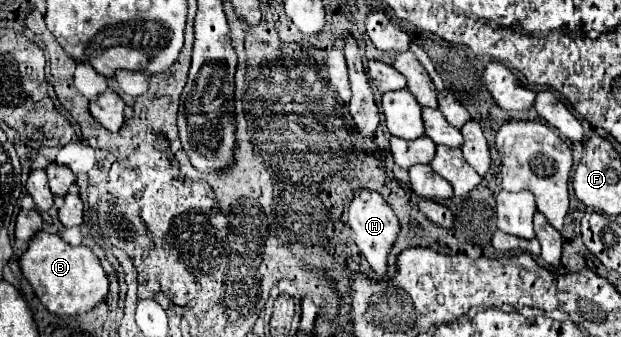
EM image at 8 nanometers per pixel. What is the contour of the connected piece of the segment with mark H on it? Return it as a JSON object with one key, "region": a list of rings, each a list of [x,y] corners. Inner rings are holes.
{"region":[[[358,190],[350,202],[348,208],[348,225],[354,232],[354,242],[360,248],[362,256],[368,260],[370,268],[378,274],[378,276],[386,276],[388,272],[388,254],[390,248],[394,246],[398,232],[400,232],[400,224],[396,214],[392,212],[392,208],[388,206],[388,202],[372,190]]]}

